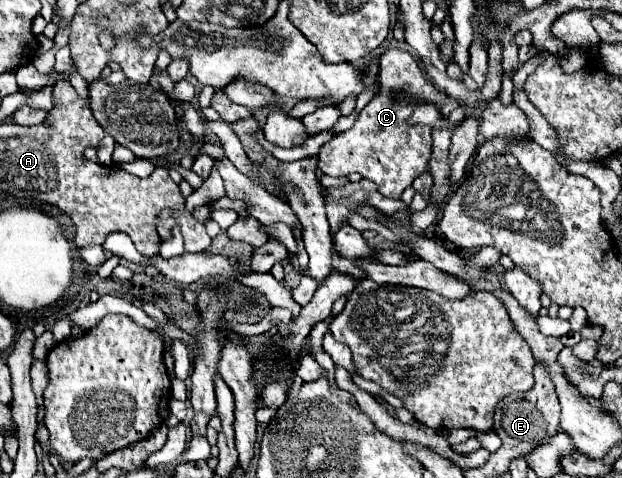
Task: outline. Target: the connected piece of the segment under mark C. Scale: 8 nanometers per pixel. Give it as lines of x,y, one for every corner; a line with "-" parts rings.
388,49
380,57
378,93
360,111
356,123
348,131
336,135
332,141
320,147
318,167
332,177
360,173
364,179
370,179
382,195
392,199
400,197
420,173
428,171
428,161
432,155
432,129
428,129
428,125
408,121
412,109
420,103
430,103
444,115
458,107
452,97
444,97
444,93
440,93
440,89
428,81
428,75
422,71
412,53
406,49

